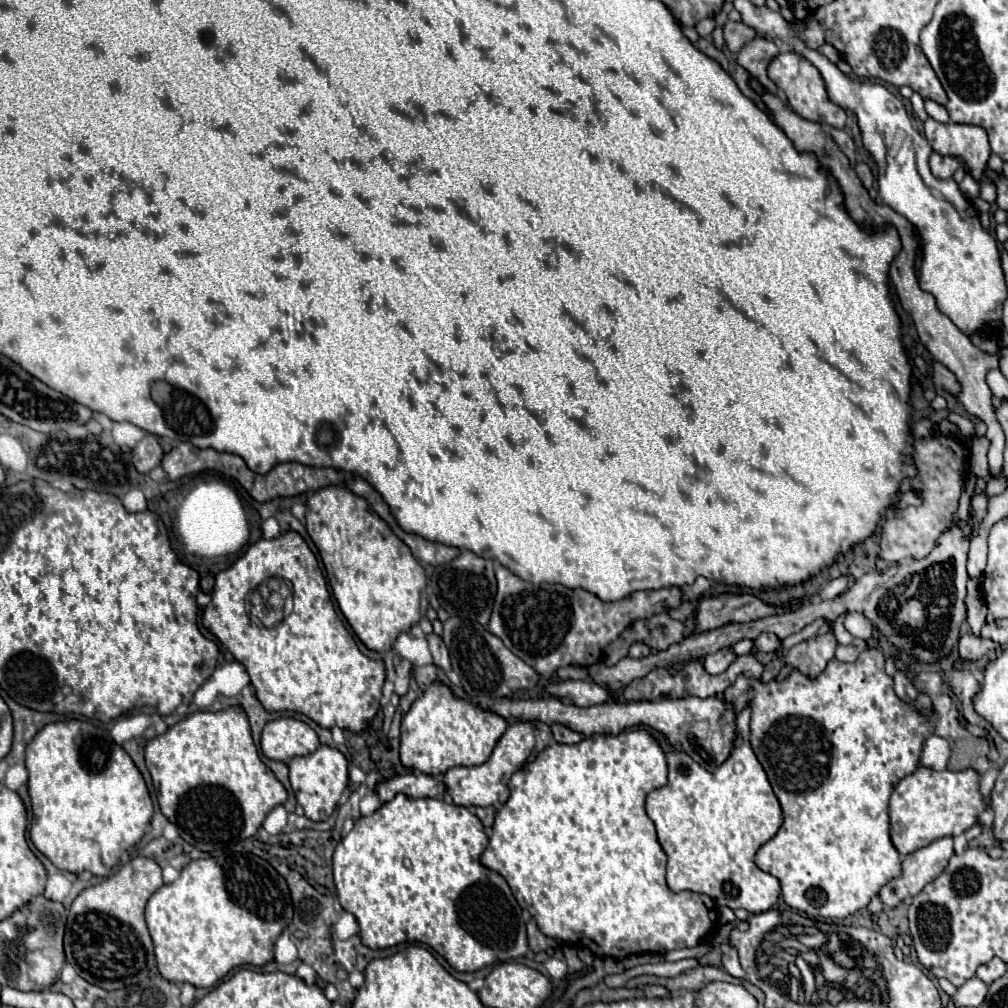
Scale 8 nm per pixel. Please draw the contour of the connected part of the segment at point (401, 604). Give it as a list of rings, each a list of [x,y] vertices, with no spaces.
[[[326,486],[318,490],[306,502],[306,530],[320,552],[328,582],[342,614],[366,648],[376,652],[390,650],[402,632],[408,632],[420,622],[420,590],[426,584],[424,568],[412,556],[410,548],[384,524],[384,520],[368,508],[366,500],[354,496],[346,486]]]

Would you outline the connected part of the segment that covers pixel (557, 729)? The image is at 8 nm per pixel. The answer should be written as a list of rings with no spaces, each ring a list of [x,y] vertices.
[[[552,724],[552,732],[554,732],[554,740],[560,744],[578,744],[582,742],[582,736],[562,724]]]

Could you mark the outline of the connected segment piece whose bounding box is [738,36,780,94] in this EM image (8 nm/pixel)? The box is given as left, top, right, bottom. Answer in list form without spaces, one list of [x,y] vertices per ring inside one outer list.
[[[758,36],[756,40],[748,42],[740,54],[738,54],[738,64],[744,66],[750,76],[758,78],[758,82],[768,90],[768,92],[774,92],[774,94],[780,94],[778,86],[768,78],[768,66],[770,62],[778,56],[778,48],[772,40],[768,38],[762,38]]]

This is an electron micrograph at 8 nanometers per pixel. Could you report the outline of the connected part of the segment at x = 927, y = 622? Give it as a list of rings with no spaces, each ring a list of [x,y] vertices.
[[[978,492],[970,496],[970,508],[972,516],[968,516],[966,524],[954,524],[952,528],[944,530],[942,536],[936,540],[934,550],[922,558],[922,560],[910,560],[904,564],[890,566],[888,570],[882,572],[868,572],[862,578],[858,578],[844,594],[840,594],[834,600],[818,600],[814,598],[810,604],[804,604],[796,610],[766,616],[764,620],[752,620],[748,624],[728,624],[724,628],[716,628],[712,632],[704,632],[704,636],[686,636],[680,644],[670,646],[664,652],[650,654],[648,658],[632,660],[632,658],[622,658],[614,666],[606,664],[592,664],[588,668],[590,678],[598,684],[604,686],[612,692],[622,690],[626,684],[632,680],[646,676],[652,668],[658,666],[670,666],[674,662],[688,662],[694,658],[708,656],[712,652],[718,652],[724,646],[732,646],[740,640],[756,640],[758,634],[762,632],[772,632],[780,640],[786,636],[800,632],[804,626],[814,622],[816,618],[824,618],[826,622],[834,622],[838,616],[848,616],[852,612],[864,614],[874,630],[888,640],[896,654],[904,658],[904,662],[920,662],[920,664],[938,664],[940,660],[948,658],[950,652],[958,646],[960,640],[960,630],[966,620],[966,556],[968,556],[968,544],[972,540],[972,528],[978,526],[988,510],[988,500],[986,492]]]

